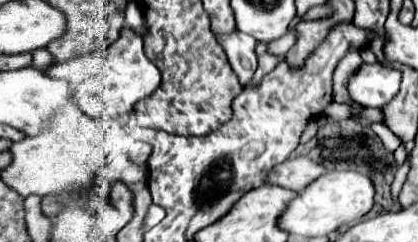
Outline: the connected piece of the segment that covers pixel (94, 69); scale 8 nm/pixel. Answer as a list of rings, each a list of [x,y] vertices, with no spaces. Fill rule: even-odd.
[[[129,26],[123,28],[121,38],[113,42],[107,50],[95,50],[93,54],[79,56],[69,62],[55,62],[47,70],[47,74],[69,82],[75,102],[87,116],[103,118],[115,118],[133,112],[135,104],[151,96],[161,84],[159,68],[145,56],[143,40]]]

